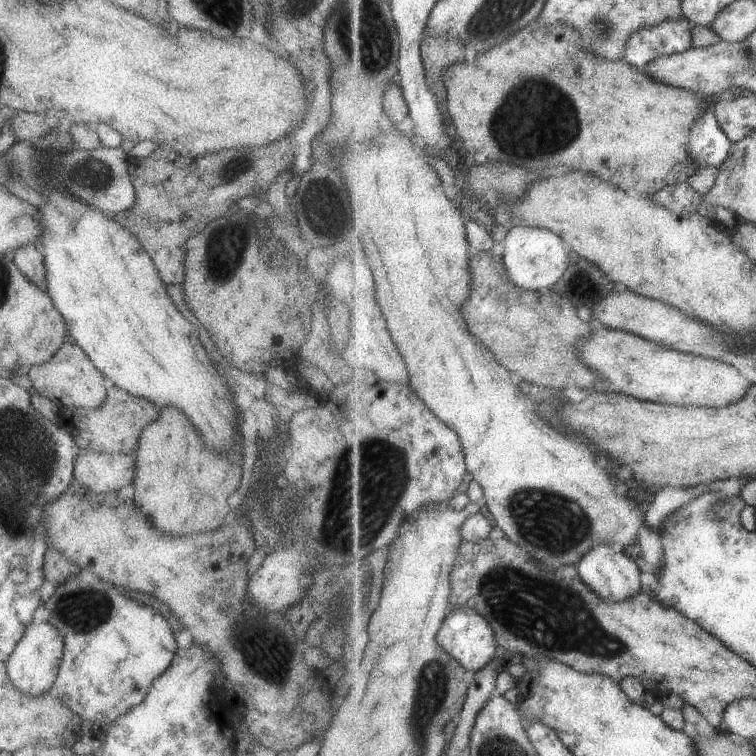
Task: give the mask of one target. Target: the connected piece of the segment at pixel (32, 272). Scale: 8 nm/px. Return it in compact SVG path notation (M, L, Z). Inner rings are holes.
M28 243L18 247L10 256L17 269L40 290L46 292L42 254L39 247Z

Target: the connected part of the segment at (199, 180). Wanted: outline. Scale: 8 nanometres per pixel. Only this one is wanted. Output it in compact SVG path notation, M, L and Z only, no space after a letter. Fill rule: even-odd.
M288 134L263 147L236 147L197 157L181 157L170 147L157 145L155 150L143 160L128 157L129 177L135 192L135 205L127 212L119 212L112 218L135 235L135 239L153 262L163 285L181 284L186 272L184 270L185 242L203 231L215 218L227 216L229 206L238 199L245 196L264 195L278 175L292 166L294 156L290 150Z

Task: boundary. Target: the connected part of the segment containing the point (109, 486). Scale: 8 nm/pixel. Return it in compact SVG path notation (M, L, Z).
M80 450L74 461L74 479L95 493L116 492L131 483L134 458L122 453L93 453Z

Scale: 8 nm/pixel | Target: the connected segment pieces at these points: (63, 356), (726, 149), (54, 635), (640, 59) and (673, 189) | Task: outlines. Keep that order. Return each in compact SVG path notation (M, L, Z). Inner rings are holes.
M70 339L61 344L48 362L31 367L27 375L36 393L67 408L97 409L106 398L105 377Z
M707 112L699 118L691 130L689 150L692 152L692 165L712 166L720 170L728 160L733 146L716 114Z
M27 624L11 655L4 659L6 676L15 689L30 696L50 692L62 658L63 646L61 634L51 624Z
M679 17L641 28L629 38L623 58L643 69L658 57L686 52L693 46L691 30L695 27L689 19Z
M689 182L665 188L651 198L659 205L679 215L684 216L686 213L696 213L697 211L703 212L701 200L703 200L704 194L695 192Z

